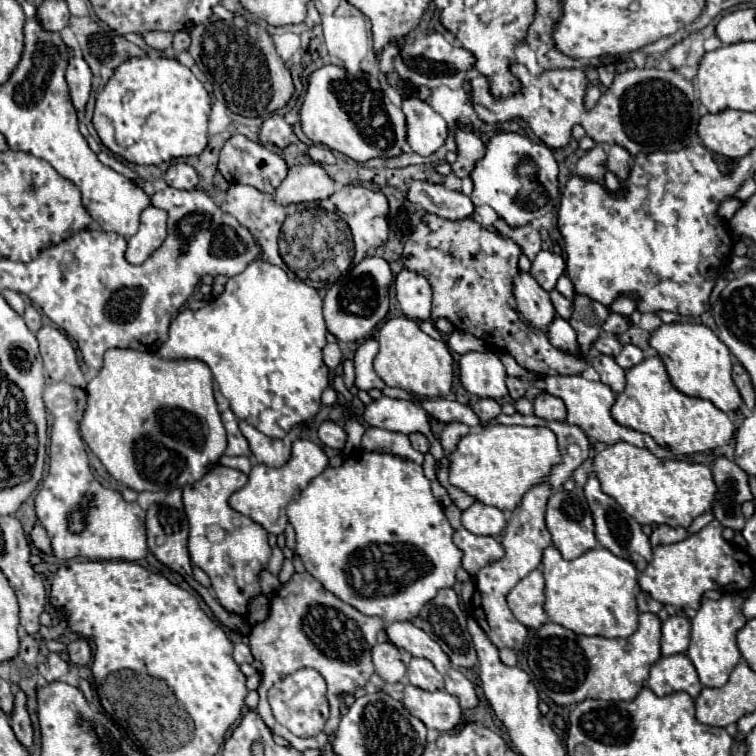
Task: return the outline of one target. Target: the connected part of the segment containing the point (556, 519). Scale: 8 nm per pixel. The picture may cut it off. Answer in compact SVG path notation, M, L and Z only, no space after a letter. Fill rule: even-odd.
M558 490L546 508L546 526L562 558L572 560L598 546L590 508L576 492Z

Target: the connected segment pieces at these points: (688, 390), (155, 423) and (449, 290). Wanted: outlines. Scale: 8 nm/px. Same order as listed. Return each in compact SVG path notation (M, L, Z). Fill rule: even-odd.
M694 322L662 324L652 334L650 346L664 360L666 372L680 392L710 400L722 412L736 412L744 404L732 380L732 354L708 326Z
M106 350L104 354L104 366L98 372L96 378L92 378L86 386L86 394L88 394L88 406L84 410L84 418L80 422L80 434L84 438L84 442L90 446L90 450L100 458L100 462L106 466L106 470L110 472L112 478L116 478L118 482L122 482L124 486L136 490L136 492L168 492L172 488L182 488L184 484L192 484L196 480L200 480L214 464L218 464L220 456L226 450L226 430L222 426L220 420L220 412L216 408L216 400L214 400L214 392L212 392L212 372L210 368L200 362L200 360L164 360L154 352L138 352L138 350Z
M426 214L416 226L410 240L406 242L402 262L408 270L414 270L428 278L434 290L432 320L440 316L448 318L458 330L470 332L476 338L484 340L484 344L490 350L506 350L508 354L512 354L516 362L526 370L550 376L580 374L588 366L586 352L590 344L598 338L600 326L608 318L610 310L584 294L576 294L574 296L576 316L586 318L586 332L582 332L582 342L580 342L584 358L574 358L570 354L564 354L562 350L556 350L552 344L548 344L548 336L544 332L532 330L532 326L526 324L516 310L512 280L520 272L518 270L520 256L522 250L516 242L500 236L492 228L484 228L472 218L448 220L436 214Z

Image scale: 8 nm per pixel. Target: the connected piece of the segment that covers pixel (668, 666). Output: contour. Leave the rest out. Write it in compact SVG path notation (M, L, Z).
M686 654L662 656L650 670L650 678L646 686L656 696L668 696L676 692L688 692L696 698L702 690L698 674Z

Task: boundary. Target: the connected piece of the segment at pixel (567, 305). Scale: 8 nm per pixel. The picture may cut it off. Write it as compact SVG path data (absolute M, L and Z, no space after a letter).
M552 290L552 292L550 292L550 298L552 298L552 304L554 304L558 316L564 318L564 320L568 320L570 314L572 314L572 300L564 298L558 290Z

